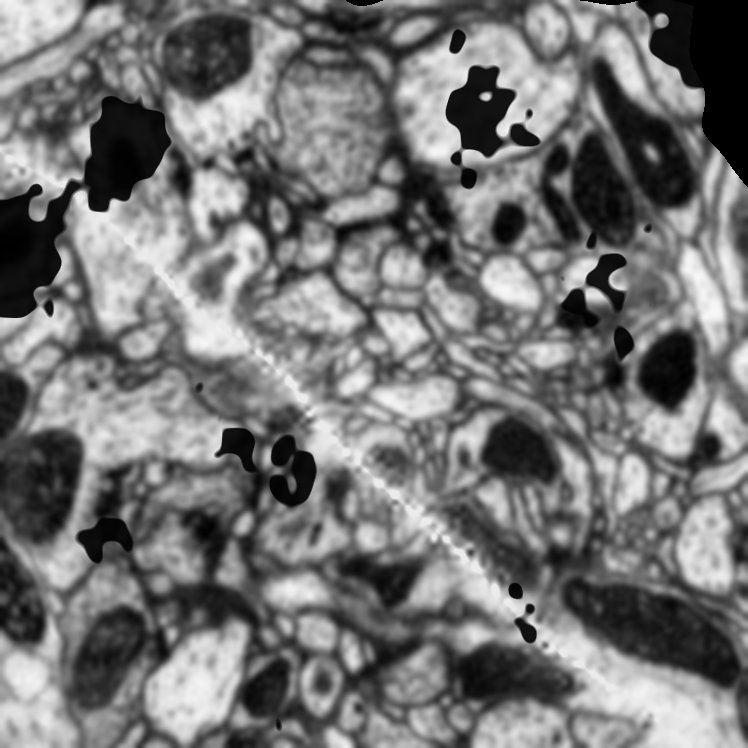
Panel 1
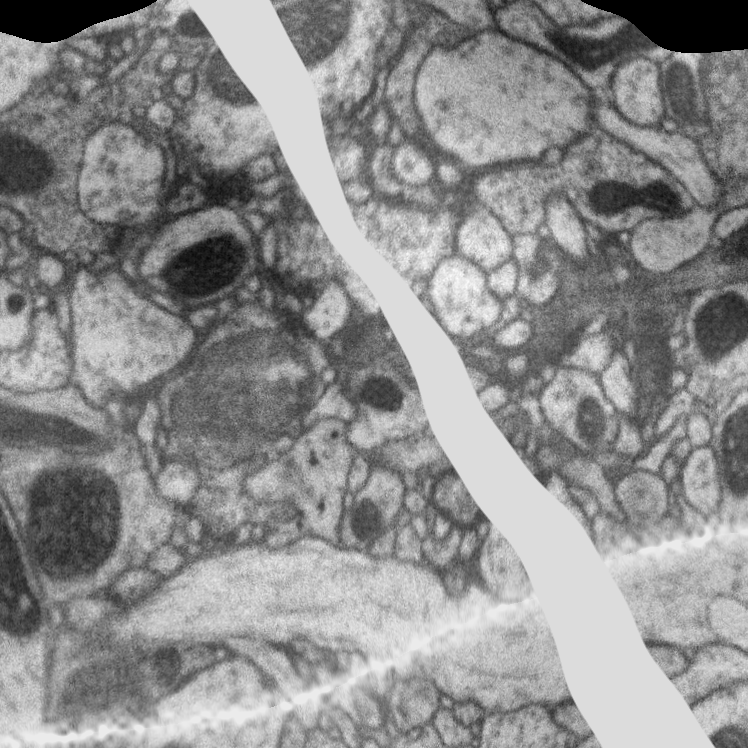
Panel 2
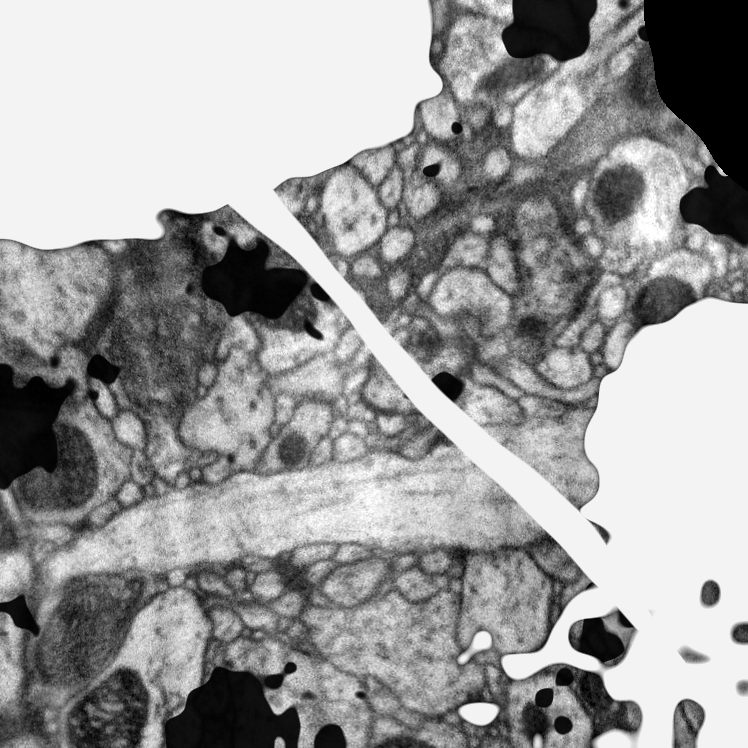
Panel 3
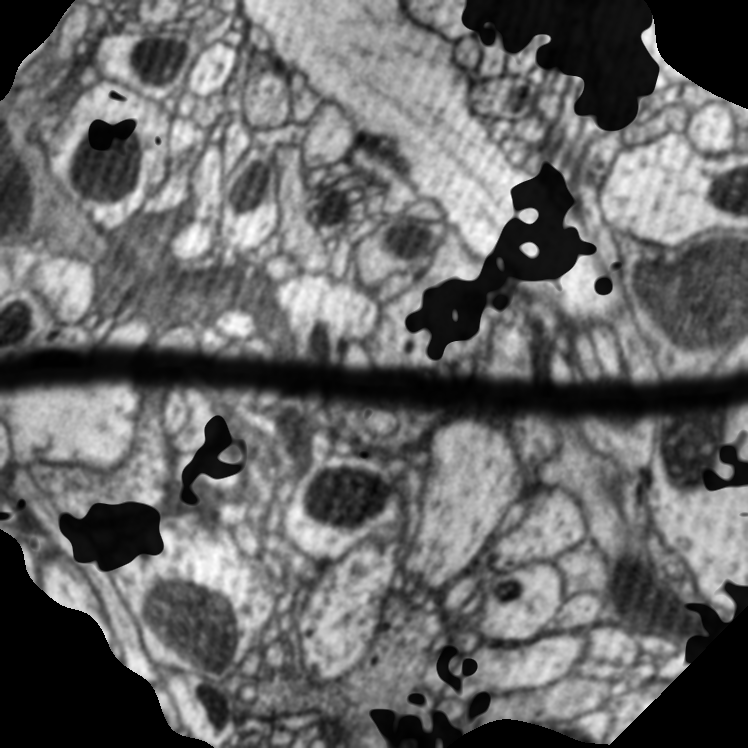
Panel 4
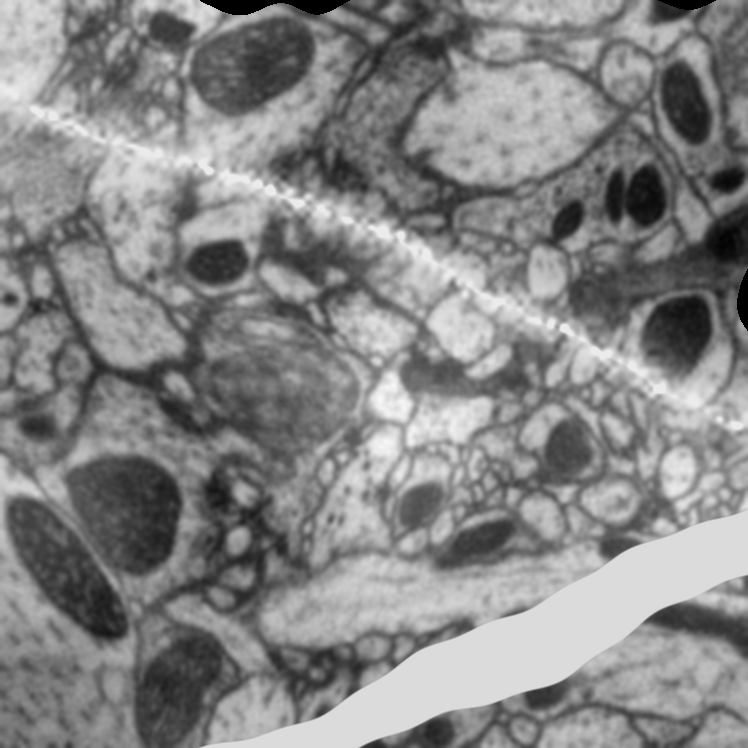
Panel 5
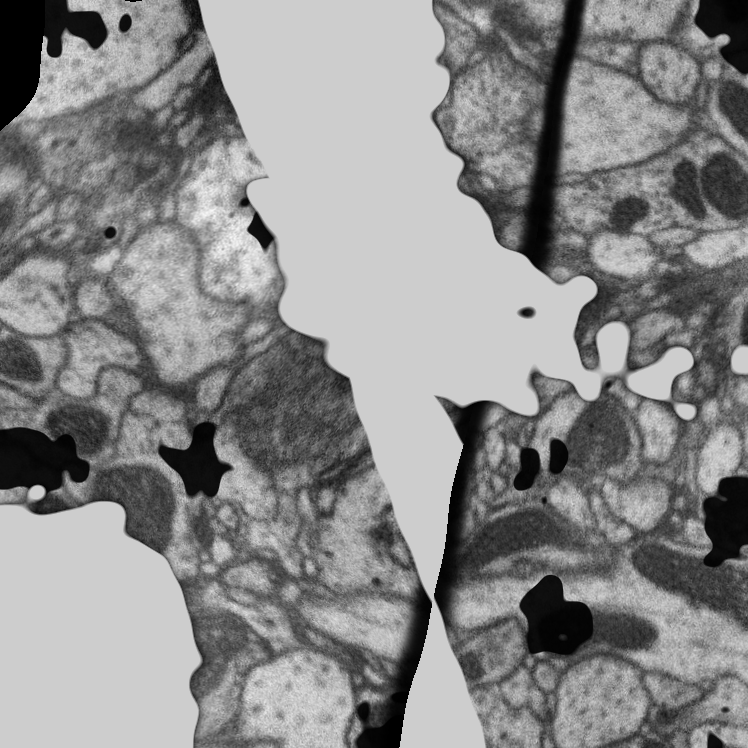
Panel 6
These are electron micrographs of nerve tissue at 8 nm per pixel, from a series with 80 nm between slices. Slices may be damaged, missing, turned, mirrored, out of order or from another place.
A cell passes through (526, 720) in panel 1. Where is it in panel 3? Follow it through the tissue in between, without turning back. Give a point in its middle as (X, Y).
(508, 602)

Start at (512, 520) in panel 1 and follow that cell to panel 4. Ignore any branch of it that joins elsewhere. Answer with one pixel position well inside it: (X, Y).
(327, 141)

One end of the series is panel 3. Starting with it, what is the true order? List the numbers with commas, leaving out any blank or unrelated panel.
3, 2, 4, 5, 6, 1

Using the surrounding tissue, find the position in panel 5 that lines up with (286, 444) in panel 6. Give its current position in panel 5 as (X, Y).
(298, 413)

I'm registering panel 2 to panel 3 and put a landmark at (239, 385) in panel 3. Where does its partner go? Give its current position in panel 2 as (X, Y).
(311, 451)

